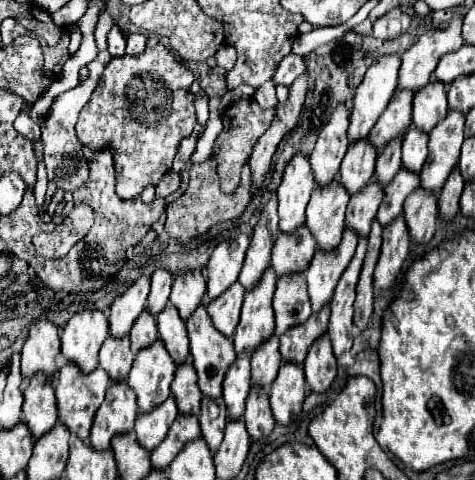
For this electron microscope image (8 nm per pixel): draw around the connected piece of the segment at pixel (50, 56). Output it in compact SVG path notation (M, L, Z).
M62 32L60 42L56 46L48 46L44 40L40 40L44 54L44 68L50 70L54 76L60 76L62 66L68 60L68 40L70 40L68 32Z

